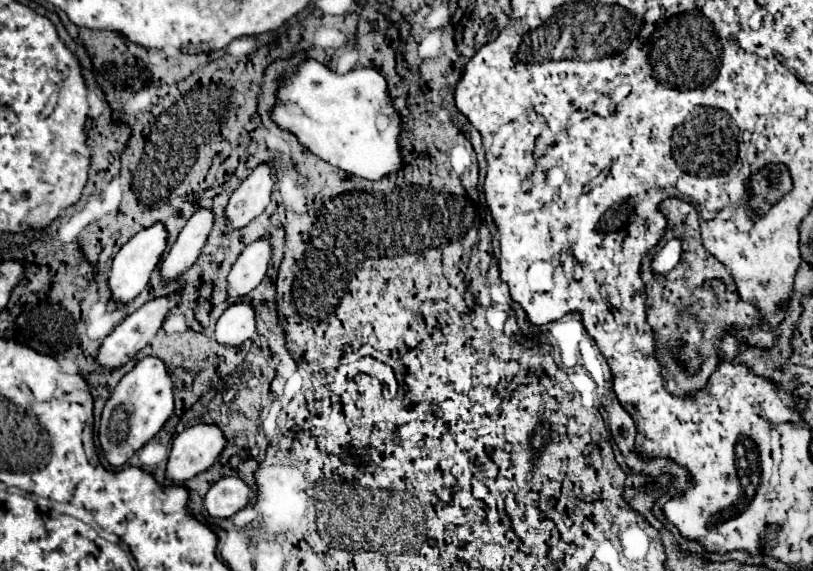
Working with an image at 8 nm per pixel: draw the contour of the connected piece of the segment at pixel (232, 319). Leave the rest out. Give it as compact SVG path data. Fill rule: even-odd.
M240 300L220 316L214 340L220 342L222 346L242 346L246 340L252 340L254 334L256 334L254 308Z

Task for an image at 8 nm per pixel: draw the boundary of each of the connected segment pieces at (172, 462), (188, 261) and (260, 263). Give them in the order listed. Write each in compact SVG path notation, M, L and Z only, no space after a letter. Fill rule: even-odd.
M198 424L186 428L172 442L170 458L166 466L166 478L174 484L182 484L196 474L208 470L226 446L226 438L218 426Z
M202 208L188 220L188 224L180 232L178 240L170 248L168 256L160 264L162 282L174 282L186 270L190 270L194 266L194 262L198 260L198 256L206 244L206 238L212 230L212 216L214 214L210 210Z
M260 238L238 256L230 274L228 274L228 294L232 298L244 298L252 292L262 278L266 276L270 264L270 242L268 238Z

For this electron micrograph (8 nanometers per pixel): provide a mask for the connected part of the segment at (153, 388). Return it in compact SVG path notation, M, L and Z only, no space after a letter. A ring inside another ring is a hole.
M154 356L142 358L134 366L134 370L120 380L118 388L112 392L102 410L98 440L108 464L124 466L136 450L140 450L150 438L158 434L158 430L170 418L172 410L174 410L174 390L172 390L172 378L168 376L164 362ZM120 410L124 410L124 414L120 414Z

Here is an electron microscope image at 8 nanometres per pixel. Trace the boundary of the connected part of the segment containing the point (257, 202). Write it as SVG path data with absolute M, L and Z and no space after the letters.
M260 164L230 196L230 202L224 210L226 222L234 230L242 230L246 224L250 224L270 204L272 186L272 170L266 164Z

